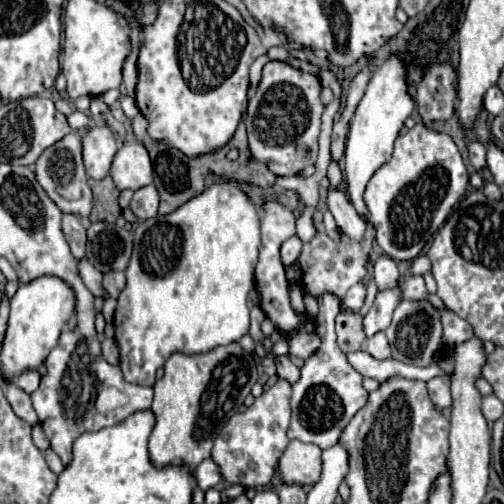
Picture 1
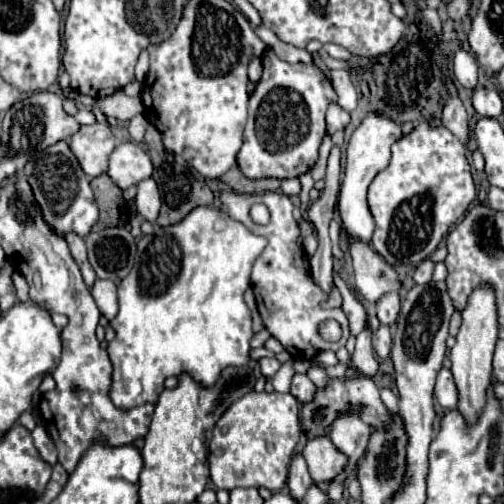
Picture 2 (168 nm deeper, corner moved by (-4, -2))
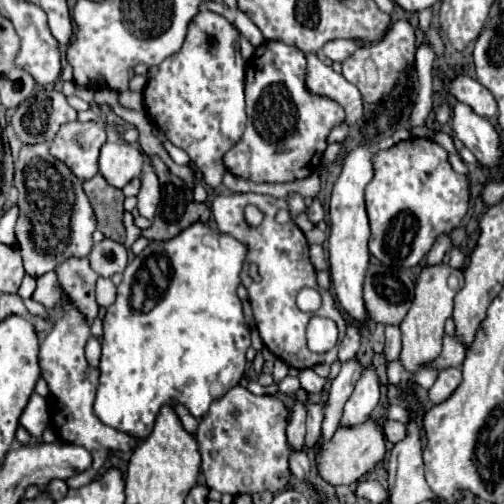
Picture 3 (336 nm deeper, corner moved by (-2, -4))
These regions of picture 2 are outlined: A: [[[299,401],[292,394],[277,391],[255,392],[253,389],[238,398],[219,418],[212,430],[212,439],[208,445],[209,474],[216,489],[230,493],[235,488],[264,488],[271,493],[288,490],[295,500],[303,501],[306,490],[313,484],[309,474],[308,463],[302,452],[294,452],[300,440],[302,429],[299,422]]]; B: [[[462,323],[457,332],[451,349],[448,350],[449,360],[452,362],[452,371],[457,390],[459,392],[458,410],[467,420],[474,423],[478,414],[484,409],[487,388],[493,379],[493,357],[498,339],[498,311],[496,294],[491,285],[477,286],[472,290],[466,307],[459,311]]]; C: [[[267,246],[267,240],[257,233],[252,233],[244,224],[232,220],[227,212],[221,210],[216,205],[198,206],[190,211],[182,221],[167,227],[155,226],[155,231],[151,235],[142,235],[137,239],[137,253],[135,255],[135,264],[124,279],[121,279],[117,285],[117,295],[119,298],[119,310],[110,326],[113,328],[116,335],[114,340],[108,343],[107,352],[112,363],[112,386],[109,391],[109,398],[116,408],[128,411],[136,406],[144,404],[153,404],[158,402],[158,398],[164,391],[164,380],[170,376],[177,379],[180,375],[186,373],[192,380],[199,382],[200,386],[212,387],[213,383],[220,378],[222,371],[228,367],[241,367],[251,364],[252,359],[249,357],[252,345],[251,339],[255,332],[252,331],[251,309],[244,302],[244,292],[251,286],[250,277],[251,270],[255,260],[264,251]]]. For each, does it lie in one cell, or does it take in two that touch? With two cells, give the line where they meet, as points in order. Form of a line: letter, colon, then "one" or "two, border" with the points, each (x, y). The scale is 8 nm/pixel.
A: two, border (294, 452), (288, 464), (286, 489)
B: one
C: one

